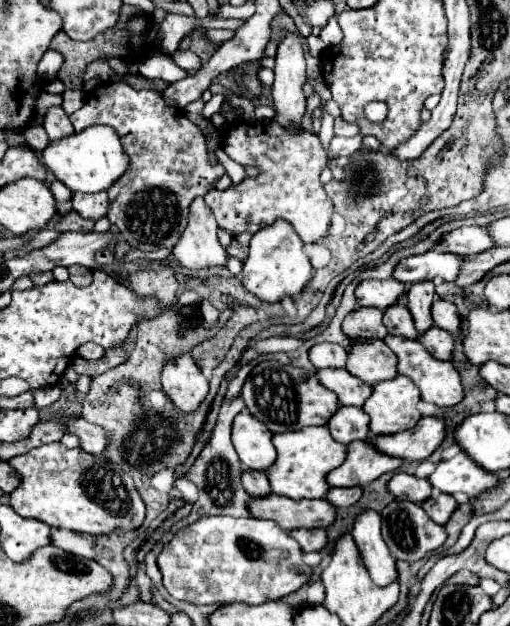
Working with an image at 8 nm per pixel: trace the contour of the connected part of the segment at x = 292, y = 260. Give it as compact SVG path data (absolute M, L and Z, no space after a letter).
M275 220L275 224L263 226L253 234L249 244L249 256L239 276L243 286L265 302L279 302L283 296L297 296L311 278L311 264L301 248L303 242L285 220Z

